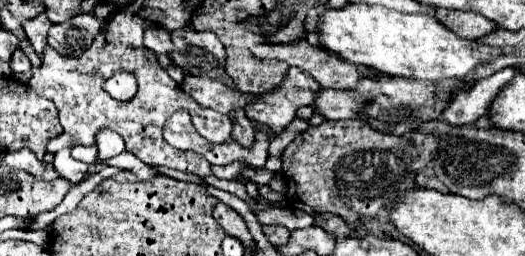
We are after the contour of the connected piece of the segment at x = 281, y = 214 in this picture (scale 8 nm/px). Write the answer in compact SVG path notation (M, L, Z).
M284 207L284 209L268 209L268 211L260 211L256 213L260 225L284 225L290 231L300 229L300 227L310 227L314 223L314 217L304 215L300 211L294 211L291 207Z

